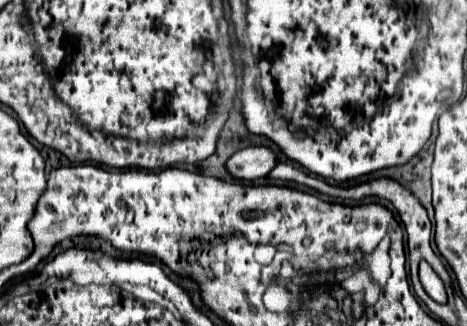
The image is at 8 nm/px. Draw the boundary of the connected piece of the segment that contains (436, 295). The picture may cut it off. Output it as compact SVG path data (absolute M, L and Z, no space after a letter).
M426 261L420 263L420 281L422 281L424 291L426 291L434 301L438 301L438 303L446 303L448 297L446 297L444 283L442 283L442 279L434 273L434 269L432 269Z

